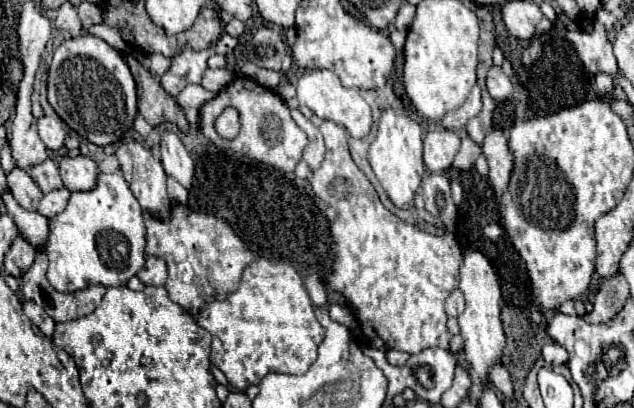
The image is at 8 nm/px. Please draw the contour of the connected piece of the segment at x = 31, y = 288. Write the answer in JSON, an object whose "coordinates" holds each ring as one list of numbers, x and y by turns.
{"coordinates":[[38,250,34,264,20,278,20,292,26,300,40,304,46,310,46,314,54,318,54,322,66,322,70,318,80,318,82,314,90,314,90,310,94,310,98,306,98,302,102,300,102,296,106,292,106,286,102,286,102,284,92,284,92,286,86,286,82,290,66,292,66,294,58,292,50,286,50,282,46,278,46,270,48,270,48,254,44,250]]}

